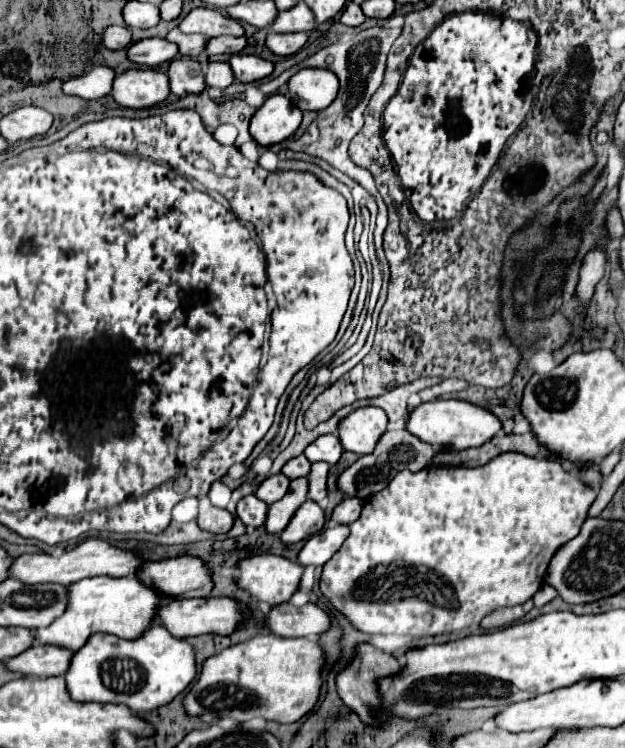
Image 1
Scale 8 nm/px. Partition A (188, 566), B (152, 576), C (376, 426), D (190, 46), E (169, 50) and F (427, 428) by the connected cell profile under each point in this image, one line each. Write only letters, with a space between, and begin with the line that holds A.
A B
C
D
E
F

